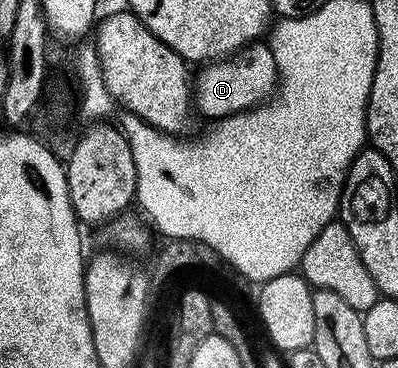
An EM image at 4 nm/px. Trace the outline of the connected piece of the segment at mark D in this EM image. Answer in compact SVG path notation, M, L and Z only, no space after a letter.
M266 42L248 44L233 58L215 60L199 68L202 69L196 72L192 104L197 113L199 110L202 115L211 116L209 119L214 122L265 104L274 95L280 79L276 58Z

